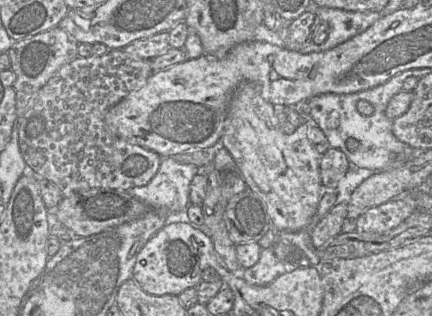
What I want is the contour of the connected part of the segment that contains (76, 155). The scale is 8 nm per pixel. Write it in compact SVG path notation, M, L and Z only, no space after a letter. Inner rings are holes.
M111 49L101 56L91 55L89 57L78 56L70 63L62 66L49 81L36 93L31 100L24 115L18 119L18 145L28 170L31 170L36 177L43 177L55 184L61 191L63 197L70 196L80 190L91 188L112 188L118 190L128 190L133 187L146 185L158 171L161 156L142 146L128 143L124 139L114 134L105 123L106 113L118 102L124 99L131 92L140 89L153 73L150 65L151 59L142 59L126 53L123 49Z

